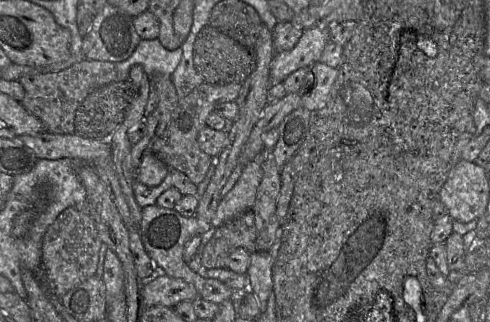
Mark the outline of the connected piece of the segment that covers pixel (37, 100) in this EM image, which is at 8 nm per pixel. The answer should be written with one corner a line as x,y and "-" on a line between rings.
83,60
59,72
40,72
19,79
25,96
21,104
44,125
45,132
75,134
75,114
84,99
95,89
115,82
116,64
109,61

